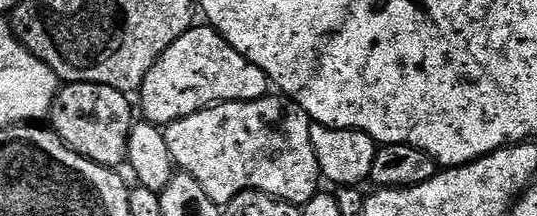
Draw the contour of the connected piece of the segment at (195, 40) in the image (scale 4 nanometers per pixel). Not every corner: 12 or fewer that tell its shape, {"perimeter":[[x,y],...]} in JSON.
{"perimeter":[[194,25],[155,61],[139,98],[168,125],[270,94],[219,32]]}

